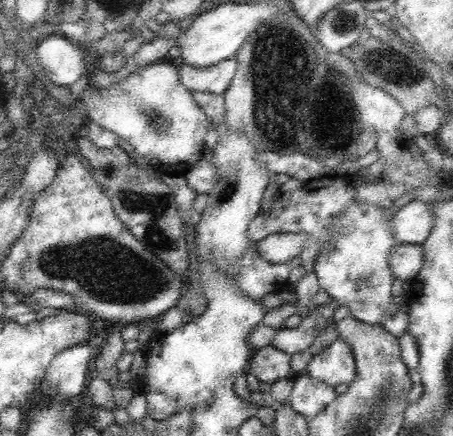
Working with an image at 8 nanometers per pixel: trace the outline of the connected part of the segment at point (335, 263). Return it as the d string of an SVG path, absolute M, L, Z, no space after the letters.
M356 202L352 204L341 217L341 230L333 240L320 250L316 263L314 263L314 273L317 275L319 286L332 297L333 300L340 301L341 305L348 307L352 317L370 325L381 323L386 317L386 309L392 302L392 282L395 277L388 264L388 253L399 241L394 238L394 232L390 228L390 218L393 215L386 216L387 207L382 207L368 202Z

